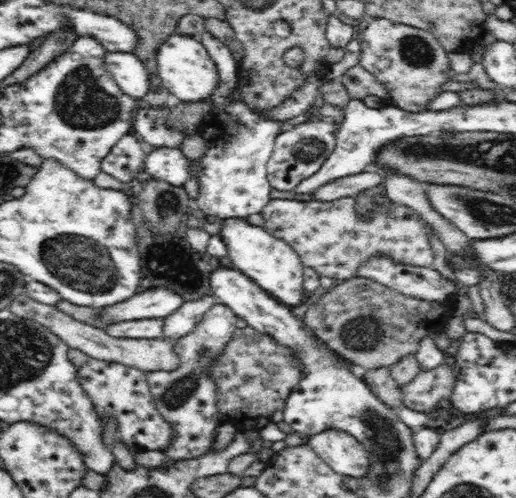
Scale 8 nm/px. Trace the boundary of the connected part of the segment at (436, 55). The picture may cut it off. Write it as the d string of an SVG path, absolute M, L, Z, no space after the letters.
M380 17L368 20L360 38L359 64L386 85L389 97L384 103L389 106L411 113L427 110L428 104L440 94L438 88L452 80L448 53L428 31Z

